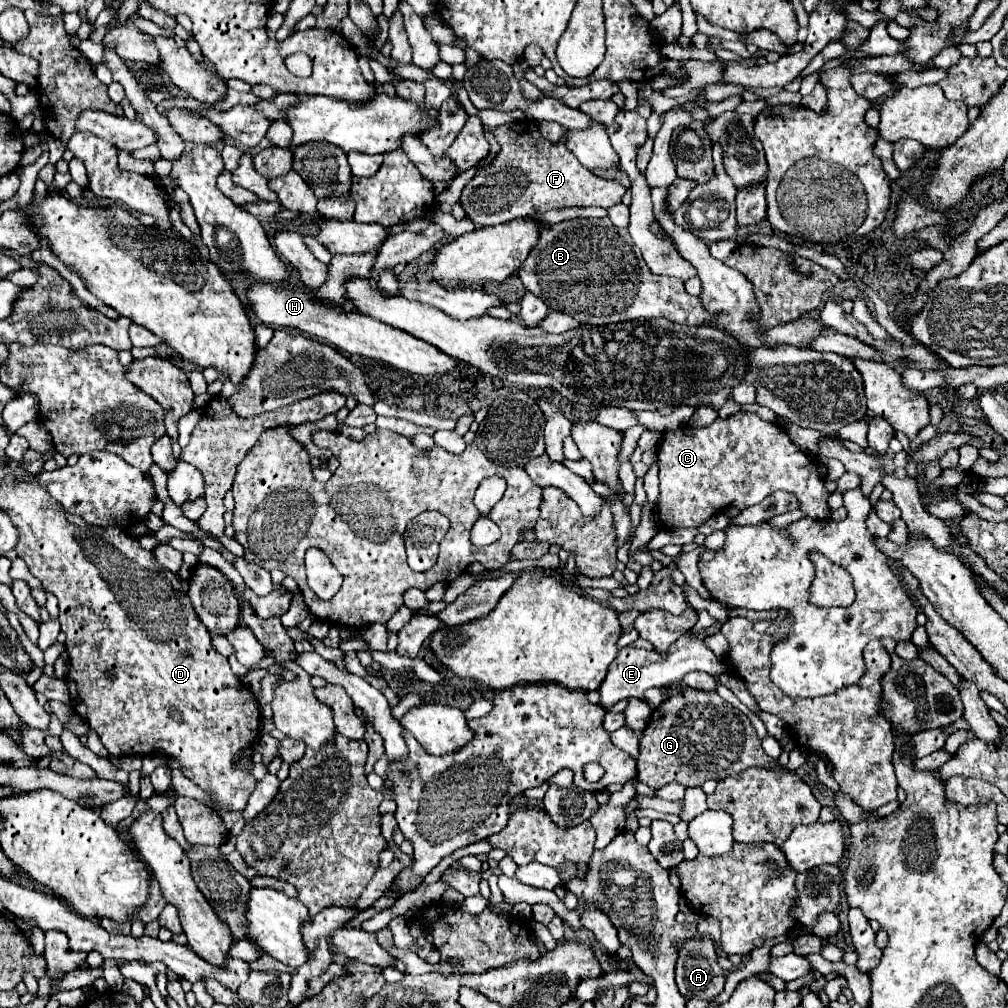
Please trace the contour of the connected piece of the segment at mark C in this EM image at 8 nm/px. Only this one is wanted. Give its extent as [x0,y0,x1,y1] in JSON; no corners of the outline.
[658,412,832,530]

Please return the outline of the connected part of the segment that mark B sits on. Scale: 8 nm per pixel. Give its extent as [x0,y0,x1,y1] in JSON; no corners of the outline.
[518,218,712,326]

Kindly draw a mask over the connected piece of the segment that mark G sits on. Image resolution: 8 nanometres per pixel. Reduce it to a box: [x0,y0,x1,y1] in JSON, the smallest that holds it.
[636,688,778,788]

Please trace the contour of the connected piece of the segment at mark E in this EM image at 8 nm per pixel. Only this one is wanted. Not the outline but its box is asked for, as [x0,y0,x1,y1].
[598,632,726,708]

